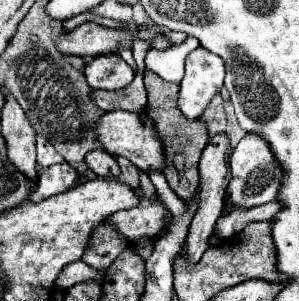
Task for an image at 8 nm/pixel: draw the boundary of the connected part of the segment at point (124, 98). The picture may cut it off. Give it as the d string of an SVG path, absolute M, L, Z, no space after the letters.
M139 72L129 88L121 88L121 92L93 90L93 100L99 108L109 110L127 110L127 112L143 112L147 106L147 92L143 88L143 74Z

